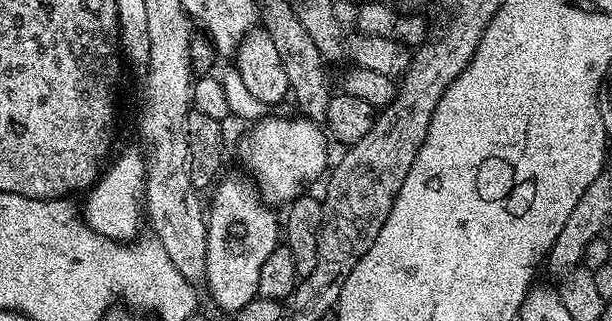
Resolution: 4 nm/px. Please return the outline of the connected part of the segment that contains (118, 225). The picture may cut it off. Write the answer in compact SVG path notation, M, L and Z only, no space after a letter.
M141 150L126 151L118 160L116 159L98 176L97 183L85 192L86 211L84 207L84 218L93 231L100 232L104 237L130 241L139 234L139 232L137 233L138 226L141 223L143 226L144 223L146 161Z

